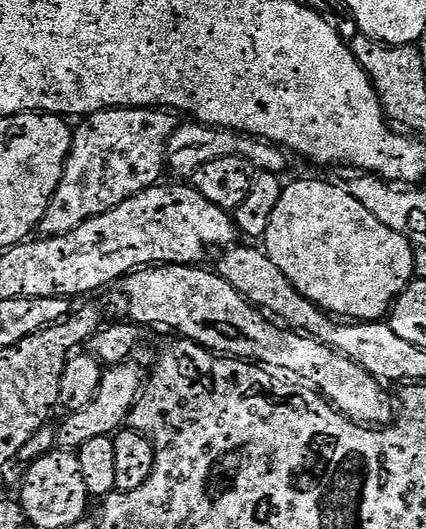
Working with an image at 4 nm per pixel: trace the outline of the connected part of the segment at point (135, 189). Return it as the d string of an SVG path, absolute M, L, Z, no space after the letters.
M117 107L113 111L98 111L86 116L78 128L74 128L71 137L71 149L63 163L63 172L59 177L53 197L47 206L47 212L40 220L37 231L40 236L64 235L77 225L121 205L129 197L141 193L147 187L160 182L159 170L165 167L165 144L173 130L172 116L163 109L132 109Z

